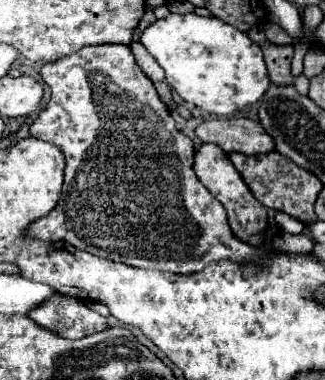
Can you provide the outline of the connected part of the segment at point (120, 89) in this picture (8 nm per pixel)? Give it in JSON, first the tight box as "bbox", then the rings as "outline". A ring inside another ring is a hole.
{"bbox":[30,45,270,275],"outline":[[[96,45],[96,47],[86,47],[66,59],[54,61],[54,63],[46,63],[40,69],[42,79],[46,81],[46,85],[50,87],[52,95],[50,101],[46,105],[46,109],[38,115],[38,119],[34,121],[34,125],[30,127],[30,135],[38,137],[42,141],[50,141],[54,145],[58,145],[64,155],[66,155],[66,169],[64,169],[64,187],[62,187],[62,199],[58,201],[58,207],[38,219],[34,223],[34,227],[30,227],[30,235],[42,239],[42,241],[66,241],[70,245],[74,245],[76,249],[88,251],[96,257],[106,257],[110,261],[120,261],[126,263],[130,267],[138,267],[138,269],[158,269],[158,271],[170,271],[170,273],[182,273],[182,275],[192,275],[192,273],[200,273],[204,267],[208,267],[210,263],[228,259],[240,265],[258,265],[264,263],[264,259],[270,255],[270,249],[262,249],[262,247],[252,247],[248,243],[242,243],[230,229],[228,219],[226,219],[226,211],[222,207],[222,203],[198,181],[192,163],[194,163],[194,147],[192,141],[182,135],[176,129],[176,123],[170,115],[170,109],[160,101],[152,81],[142,73],[142,69],[138,67],[138,63],[134,61],[130,49],[126,45]]]}

